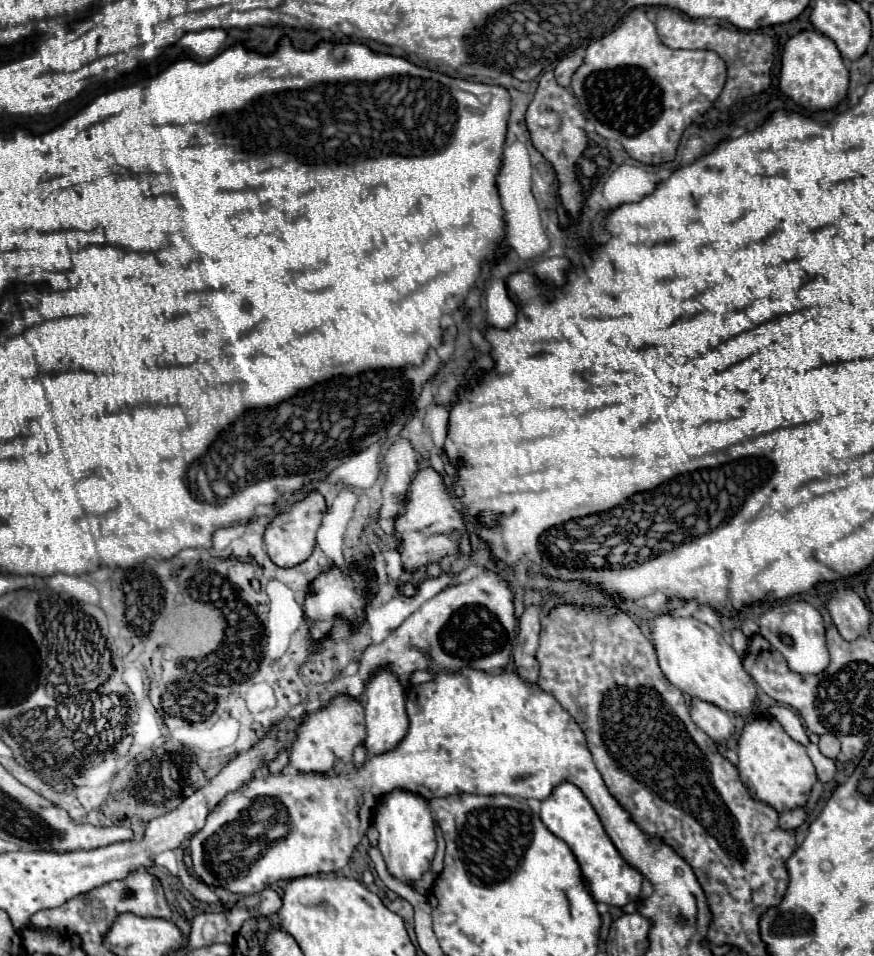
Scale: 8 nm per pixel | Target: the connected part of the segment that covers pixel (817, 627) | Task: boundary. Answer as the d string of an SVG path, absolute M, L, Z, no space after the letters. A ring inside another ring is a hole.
M804 600L786 602L782 606L774 606L758 616L760 634L782 652L788 662L788 668L798 674L818 674L828 664L828 648L824 642L824 624L820 612Z

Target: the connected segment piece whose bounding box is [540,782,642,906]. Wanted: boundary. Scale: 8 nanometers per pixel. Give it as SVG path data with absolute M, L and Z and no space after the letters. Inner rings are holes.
M560 782L552 790L552 794L546 800L542 800L540 818L554 836L558 836L570 846L582 868L582 876L588 882L588 890L596 902L604 902L610 906L624 906L640 896L642 874L620 856L612 840L608 838L598 814L594 812L592 804L580 792L578 786L570 782Z

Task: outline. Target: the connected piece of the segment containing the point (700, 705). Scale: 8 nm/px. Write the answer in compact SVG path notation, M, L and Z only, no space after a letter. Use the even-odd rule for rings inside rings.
M692 698L692 704L690 704L690 716L692 716L694 724L700 726L714 742L728 740L730 734L734 732L732 716L730 716L728 712L724 712L722 708L710 704L710 702Z

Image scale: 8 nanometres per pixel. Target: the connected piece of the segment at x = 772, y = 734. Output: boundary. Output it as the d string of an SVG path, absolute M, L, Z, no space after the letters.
M756 716L742 728L738 738L738 772L750 796L770 804L778 812L804 806L812 792L812 784L816 782L816 770L806 748L792 740L772 716Z

